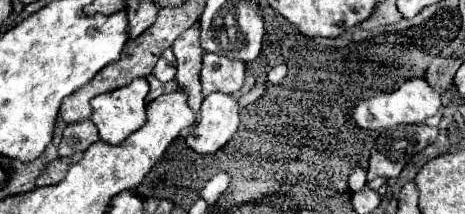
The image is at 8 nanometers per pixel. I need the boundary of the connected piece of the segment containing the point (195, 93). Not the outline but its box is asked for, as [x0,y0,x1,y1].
[172,22,204,122]

